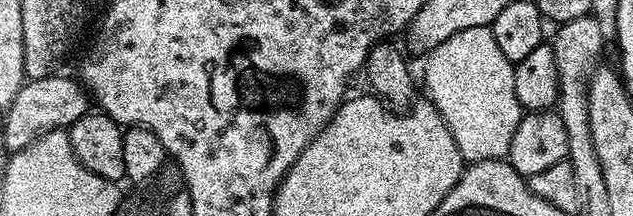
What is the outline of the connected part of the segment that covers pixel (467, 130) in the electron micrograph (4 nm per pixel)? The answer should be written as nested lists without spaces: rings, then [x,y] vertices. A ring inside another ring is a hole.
[[[472,26],[468,30],[460,30],[452,34],[440,46],[433,48],[425,57],[426,69],[420,72],[420,80],[426,83],[429,103],[444,118],[456,146],[460,150],[463,161],[500,160],[510,155],[512,134],[516,134],[516,126],[521,122],[524,109],[516,98],[516,78],[514,65],[496,43],[493,27]]]

